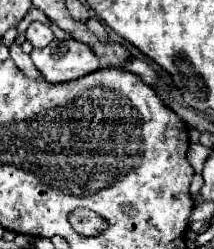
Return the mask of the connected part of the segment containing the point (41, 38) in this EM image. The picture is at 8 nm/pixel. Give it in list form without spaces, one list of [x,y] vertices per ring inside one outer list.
[[[32,22],[26,30],[26,40],[32,44],[32,46],[48,46],[52,40],[54,40],[54,32],[50,30],[50,26],[42,24],[42,22]]]

